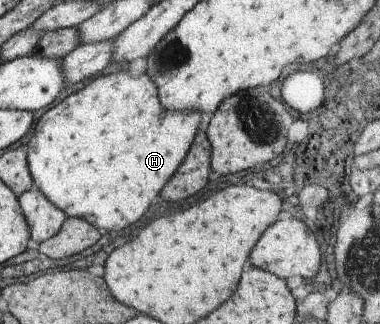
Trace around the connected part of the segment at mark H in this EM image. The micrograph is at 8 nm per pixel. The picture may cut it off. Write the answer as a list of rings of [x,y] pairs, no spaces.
[[[127,72],[111,73],[103,77],[95,77],[93,82],[85,85],[83,89],[79,89],[77,93],[71,93],[68,97],[65,97],[63,101],[59,101],[57,105],[49,107],[35,123],[35,129],[29,137],[29,141],[25,146],[26,149],[26,161],[28,173],[32,180],[33,188],[36,188],[49,203],[54,207],[57,207],[66,218],[78,218],[87,221],[91,226],[95,227],[101,232],[119,231],[125,229],[129,225],[137,223],[143,214],[147,211],[151,205],[154,197],[160,193],[163,185],[171,178],[171,175],[175,173],[177,167],[185,160],[187,153],[189,152],[191,143],[198,132],[198,126],[200,124],[200,114],[198,112],[169,112],[163,110],[159,104],[155,87],[152,80],[147,78],[144,73],[139,77],[130,77]]]

